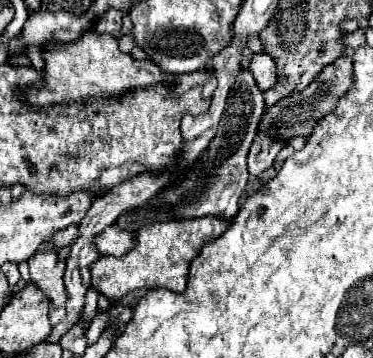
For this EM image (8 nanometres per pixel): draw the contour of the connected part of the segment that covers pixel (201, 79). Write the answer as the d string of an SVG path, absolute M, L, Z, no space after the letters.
M95 30L83 32L83 38L79 36L75 42L47 42L41 46L43 62L45 62L45 76L43 76L43 88L29 88L25 92L27 102L31 104L61 104L61 102L81 102L89 96L109 94L119 96L129 88L147 86L159 80L175 82L175 92L183 94L185 90L193 86L205 86L211 78L211 72L193 72L193 74L165 74L161 66L149 60L133 60L129 54L123 54L117 46L117 40L109 34L97 34Z

